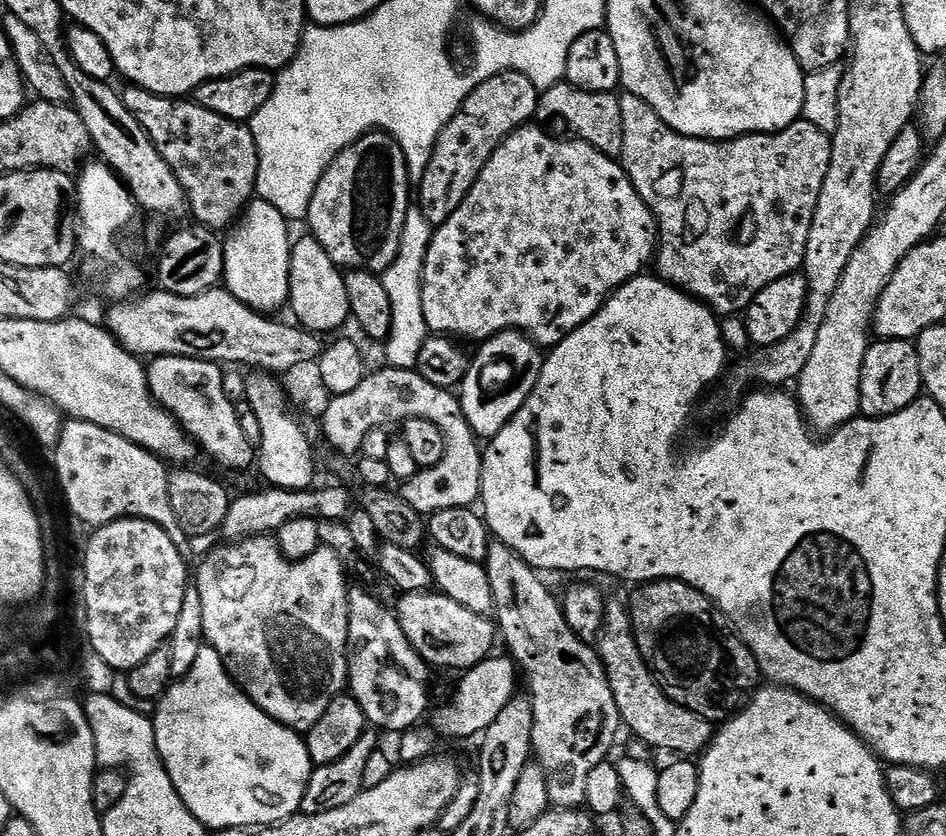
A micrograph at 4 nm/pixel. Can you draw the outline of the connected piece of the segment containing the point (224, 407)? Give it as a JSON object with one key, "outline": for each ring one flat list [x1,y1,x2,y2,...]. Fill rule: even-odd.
{"outline":[[158,356,147,365,148,388,158,404,173,416,184,431,208,456,213,456,224,468,240,472,253,467,254,445,240,432,240,419,234,400,224,389,224,372,221,365,210,360,185,356]]}

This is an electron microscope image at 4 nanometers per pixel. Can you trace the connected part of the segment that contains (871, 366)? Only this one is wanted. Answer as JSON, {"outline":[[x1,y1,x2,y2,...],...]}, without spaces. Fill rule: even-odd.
{"outline":[[877,339,869,343,862,362,860,411,869,420,886,418,906,410,922,392,918,350,910,340]]}

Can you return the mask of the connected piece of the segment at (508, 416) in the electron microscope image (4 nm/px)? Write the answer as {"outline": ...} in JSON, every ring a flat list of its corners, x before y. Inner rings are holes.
{"outline":[[515,330,491,336,490,339,483,341,479,348,480,353,476,357,474,355,471,357,471,374,460,383,458,397,462,413,465,415,466,422,471,426,473,434,477,438,491,438,497,436,511,422,514,414,518,414,518,410,522,410,526,398,530,398,540,377,544,356,541,345,537,344,531,336],[499,360,512,364,512,380,506,381,501,388,496,388,493,392,487,392,484,389,484,380,480,375,483,374,484,368,498,363]]}

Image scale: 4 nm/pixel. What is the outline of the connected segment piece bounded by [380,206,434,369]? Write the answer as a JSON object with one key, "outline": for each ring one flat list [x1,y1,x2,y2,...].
{"outline":[[409,207,406,220,403,222,403,234,399,242,398,254,391,266,380,276,383,285,386,286,386,294,390,294,392,329,388,335,386,347,388,347,387,363,393,368,415,369,418,362,418,350,422,350,422,342,430,335,428,323,422,314,420,286,433,231,434,226,426,221,419,207]]}

